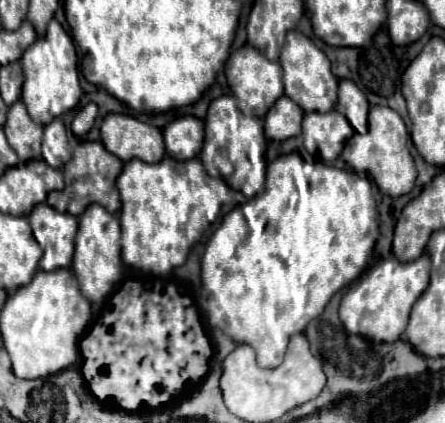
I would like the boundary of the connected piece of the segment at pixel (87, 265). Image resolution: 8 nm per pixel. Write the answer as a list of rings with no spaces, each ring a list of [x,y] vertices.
[[[98,203],[88,205],[78,221],[80,221],[80,225],[78,225],[78,235],[76,235],[76,251],[74,251],[72,271],[78,279],[82,295],[86,295],[86,299],[90,299],[92,303],[100,303],[122,281],[120,221],[114,213],[108,213]]]

